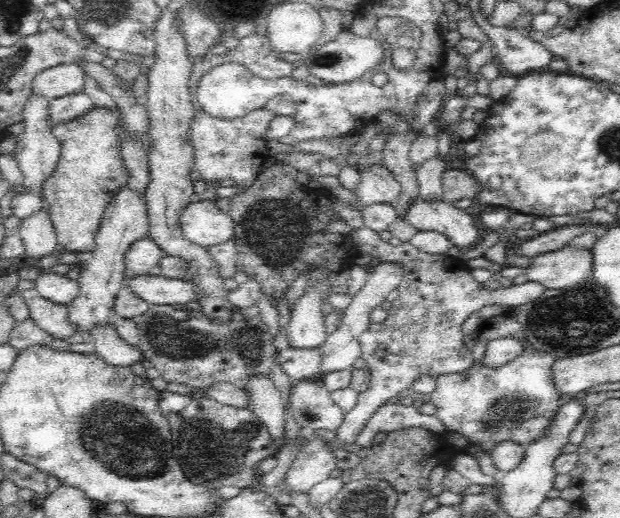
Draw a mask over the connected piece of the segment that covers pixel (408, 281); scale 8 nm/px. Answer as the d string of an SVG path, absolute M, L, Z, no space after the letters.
M366 227L354 229L347 238L351 238L353 246L360 253L370 254L381 263L399 263L405 276L397 288L399 298L392 302L385 321L382 324L370 323L369 328L359 336L361 355L367 364L370 383L367 390L358 393L357 404L344 416L341 426L336 430L335 441L327 441L333 452L353 444L375 410L405 388L412 388L419 376L427 374L436 377L460 373L475 364L472 353L465 347L464 335L461 333L461 324L470 314L491 304L515 308L540 298L546 290L543 284L526 280L509 288L488 290L475 282L468 267L455 268L451 264L445 264L448 258L446 254L425 253L410 243L392 246Z

